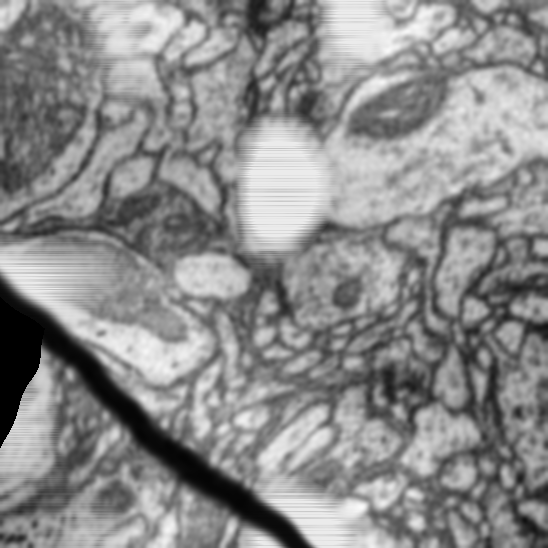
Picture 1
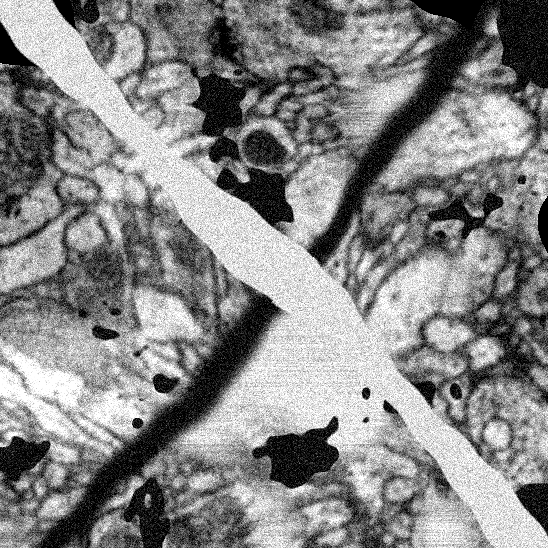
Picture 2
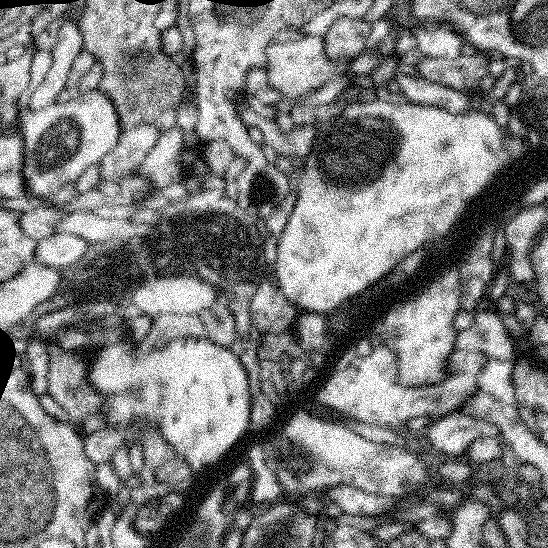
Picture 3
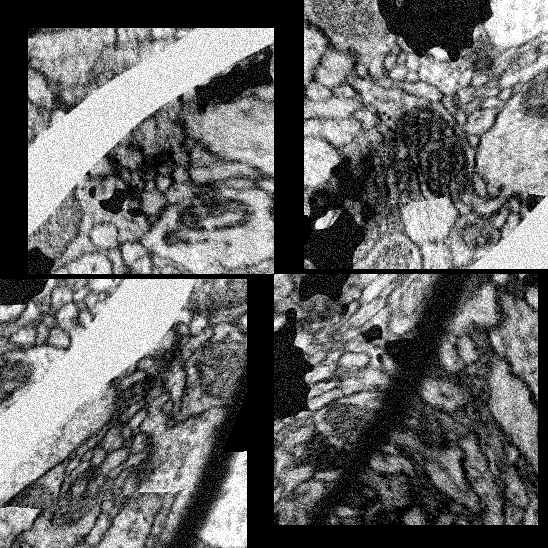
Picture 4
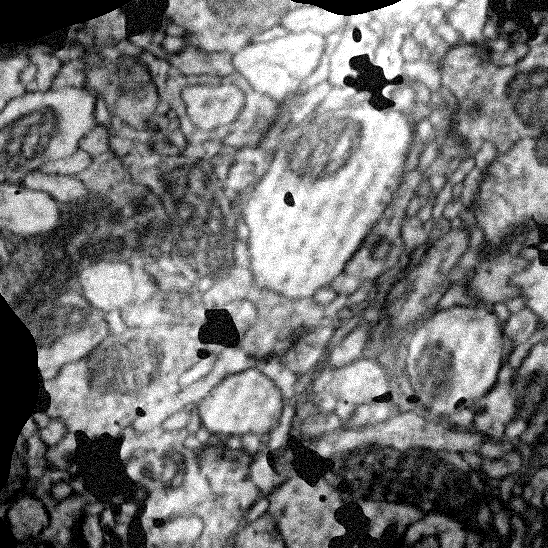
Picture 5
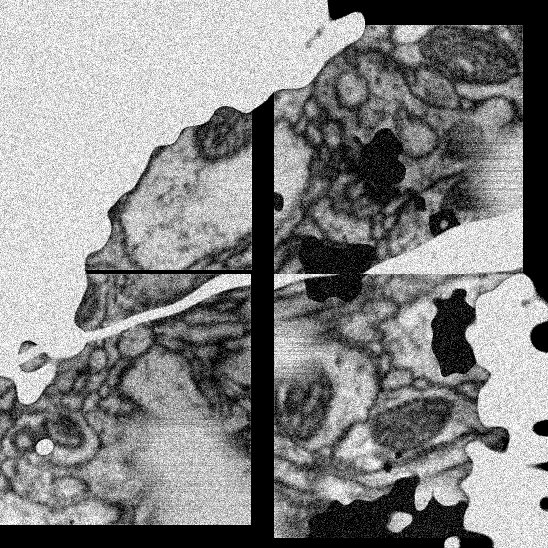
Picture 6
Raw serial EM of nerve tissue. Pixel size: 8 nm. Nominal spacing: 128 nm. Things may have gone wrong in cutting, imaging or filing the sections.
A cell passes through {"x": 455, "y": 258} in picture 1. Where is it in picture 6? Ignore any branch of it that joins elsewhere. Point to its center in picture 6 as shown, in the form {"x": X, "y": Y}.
{"x": 330, "y": 389}

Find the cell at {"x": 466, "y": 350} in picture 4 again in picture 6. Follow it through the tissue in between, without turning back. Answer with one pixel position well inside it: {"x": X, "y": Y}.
{"x": 366, "y": 464}

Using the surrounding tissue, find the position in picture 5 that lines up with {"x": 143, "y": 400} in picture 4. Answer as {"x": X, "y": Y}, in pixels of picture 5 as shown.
{"x": 461, "y": 130}

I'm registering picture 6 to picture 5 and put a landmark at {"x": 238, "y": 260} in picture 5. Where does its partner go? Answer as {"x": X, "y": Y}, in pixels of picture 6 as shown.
{"x": 125, "y": 222}

